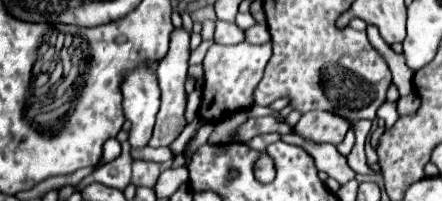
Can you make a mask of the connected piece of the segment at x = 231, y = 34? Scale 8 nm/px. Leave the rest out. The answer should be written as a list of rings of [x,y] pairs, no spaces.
[[[218,21],[216,23],[216,33],[214,33],[216,43],[234,45],[234,43],[242,43],[244,39],[246,39],[244,29],[240,29],[236,23],[228,23],[228,21]]]

